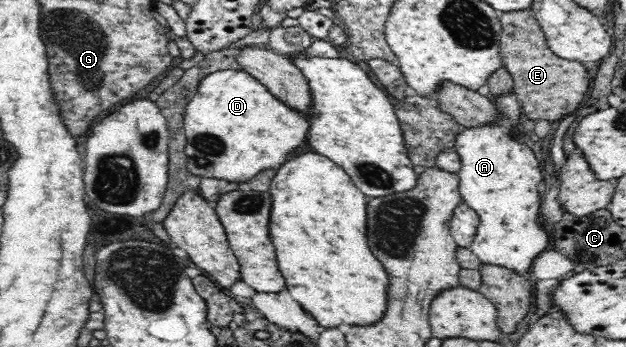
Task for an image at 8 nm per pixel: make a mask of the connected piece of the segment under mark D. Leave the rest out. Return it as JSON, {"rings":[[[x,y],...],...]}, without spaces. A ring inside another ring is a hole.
{"rings":[[[226,69],[204,75],[197,93],[184,110],[184,130],[187,134],[185,154],[187,170],[201,178],[219,178],[239,182],[246,187],[247,181],[264,169],[277,169],[287,161],[285,155],[299,147],[308,136],[310,123],[299,110],[287,106],[245,70]]]}

